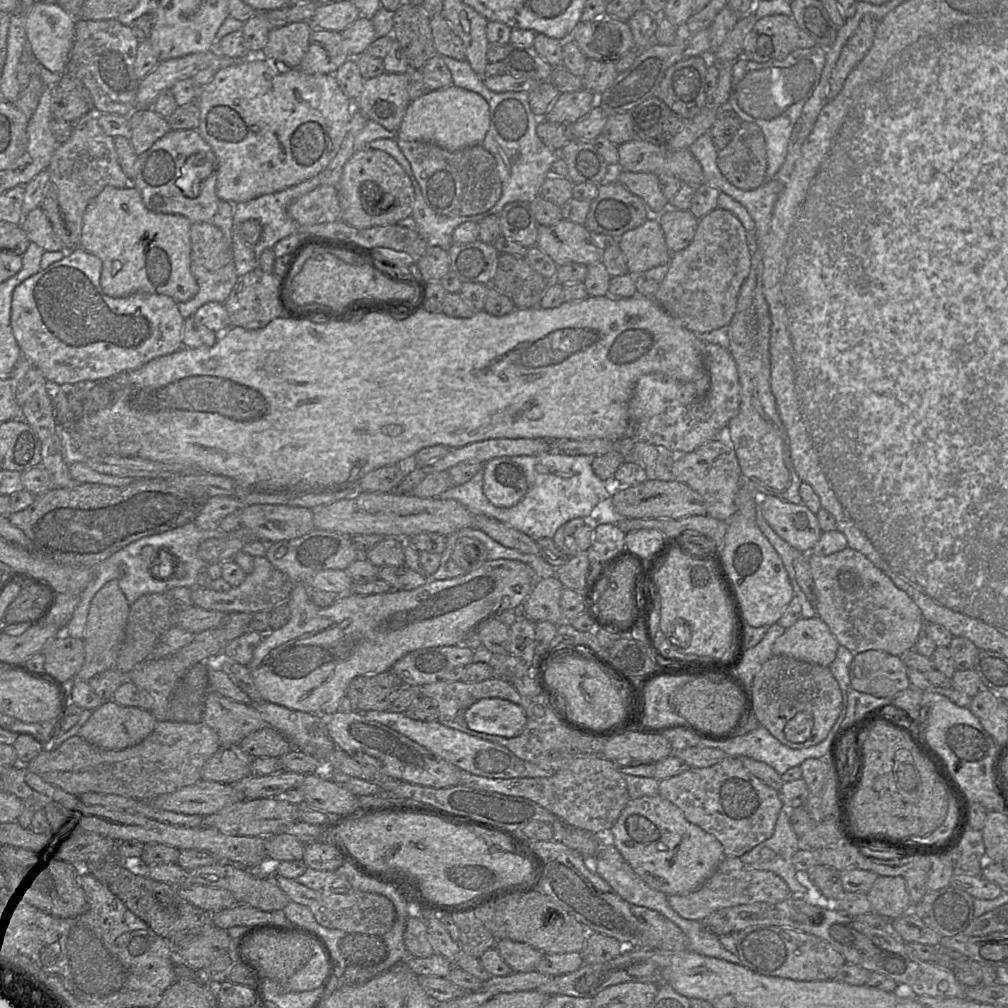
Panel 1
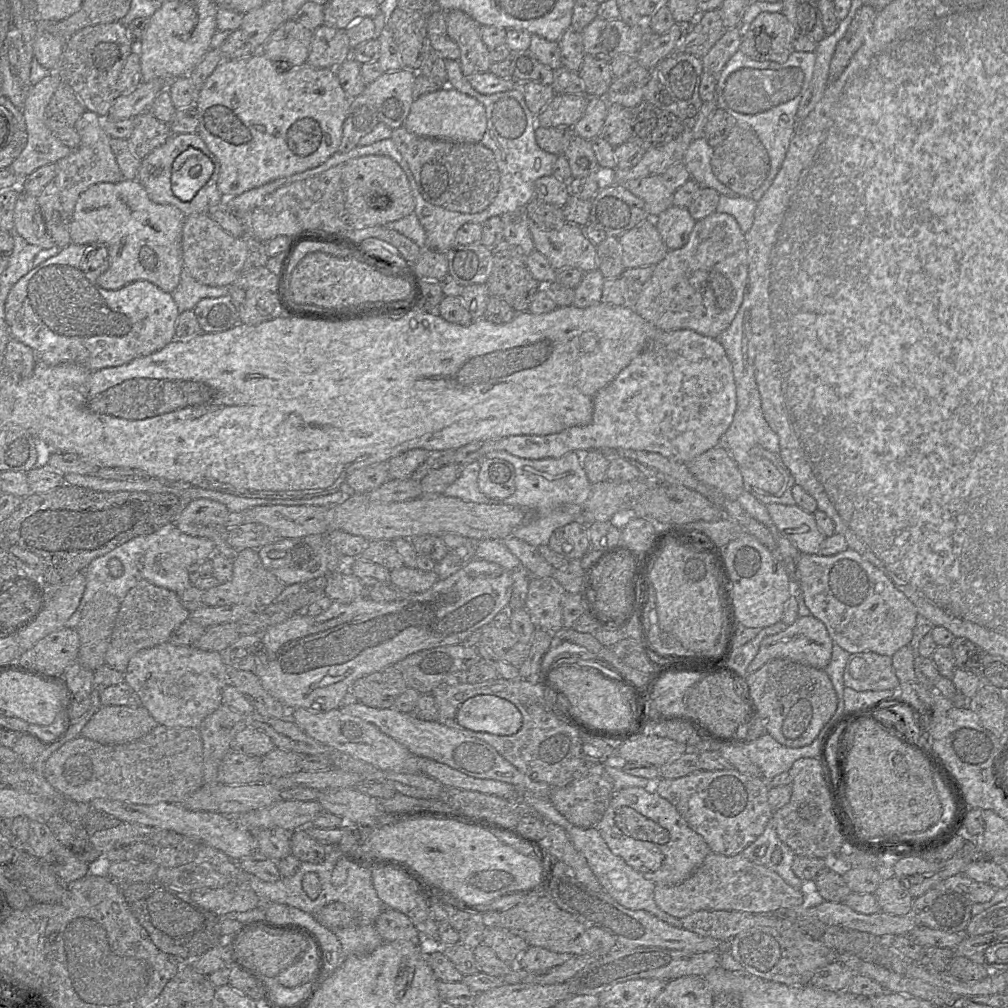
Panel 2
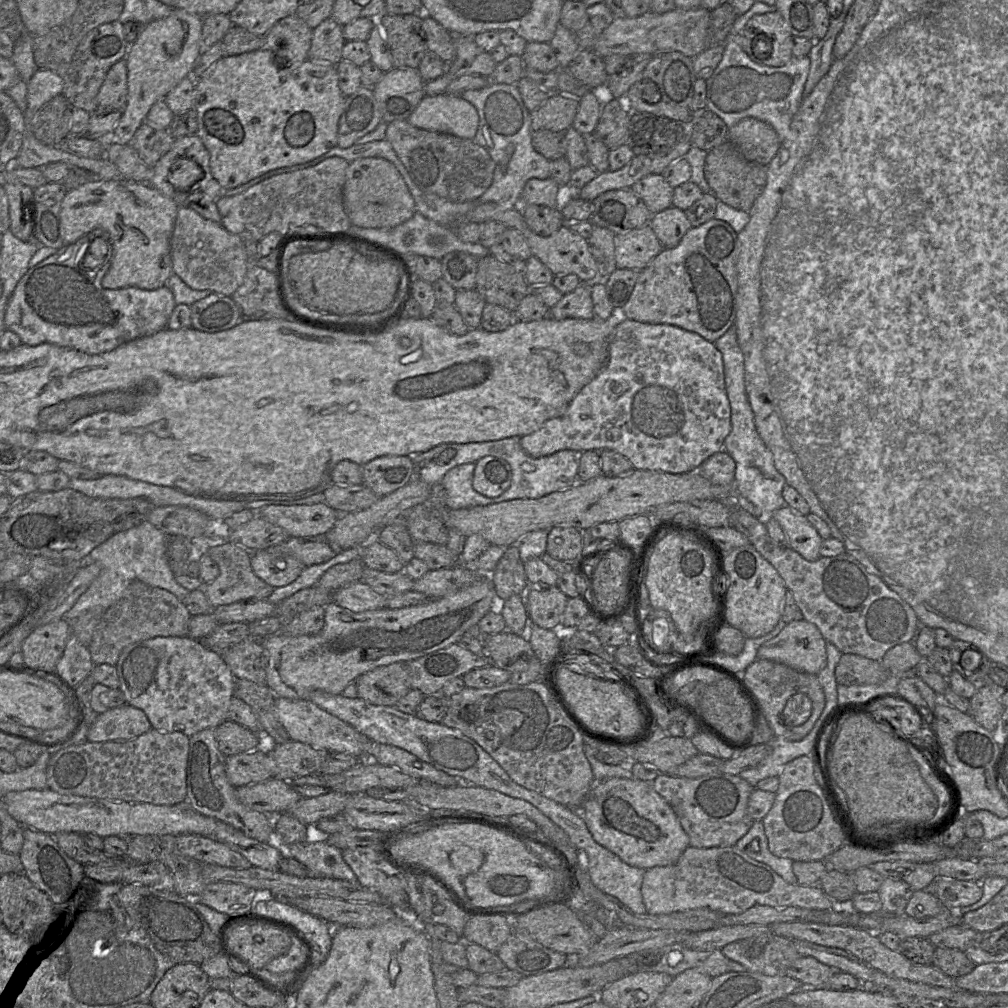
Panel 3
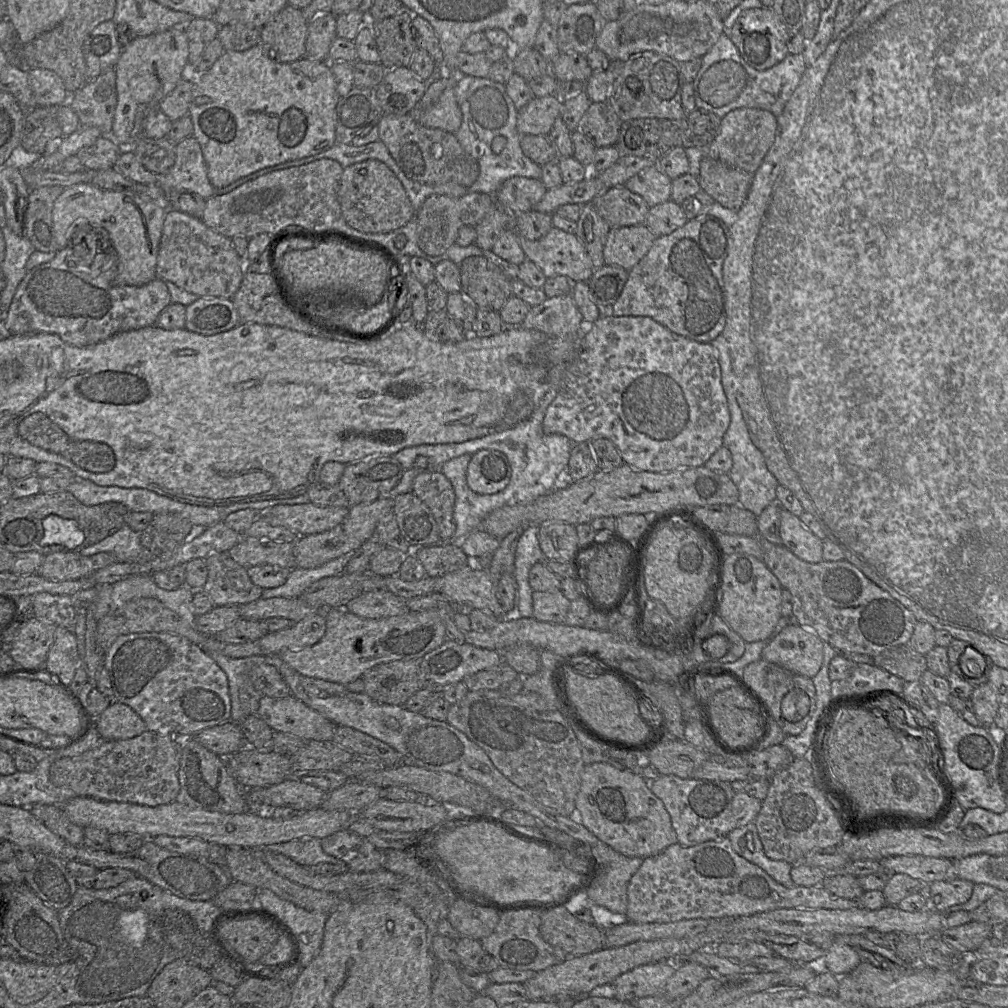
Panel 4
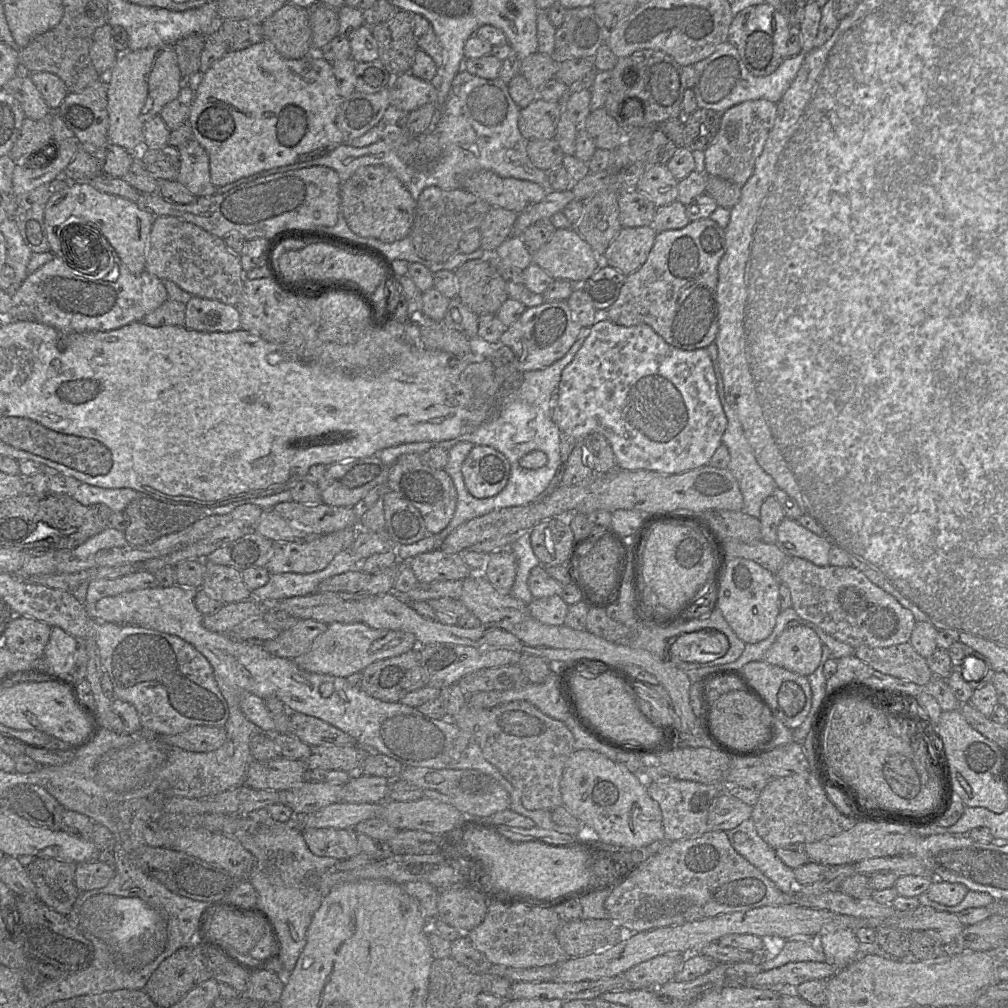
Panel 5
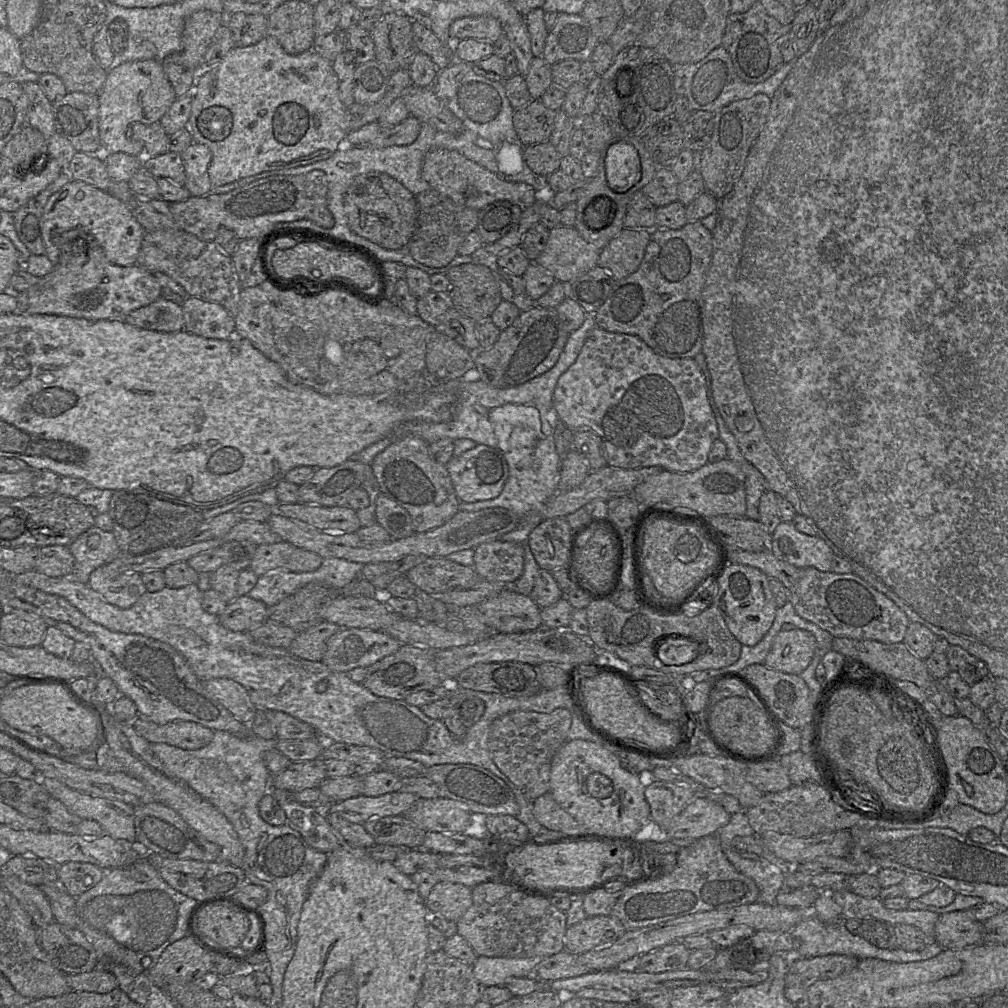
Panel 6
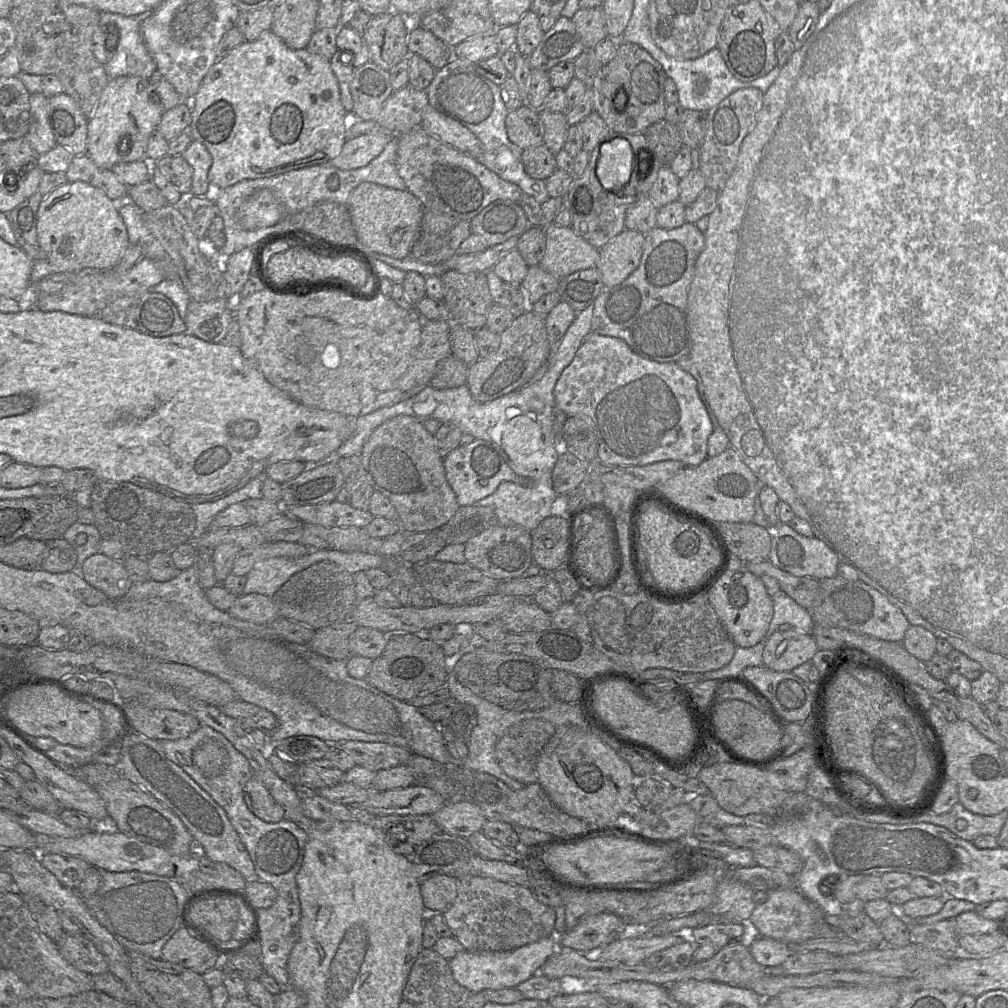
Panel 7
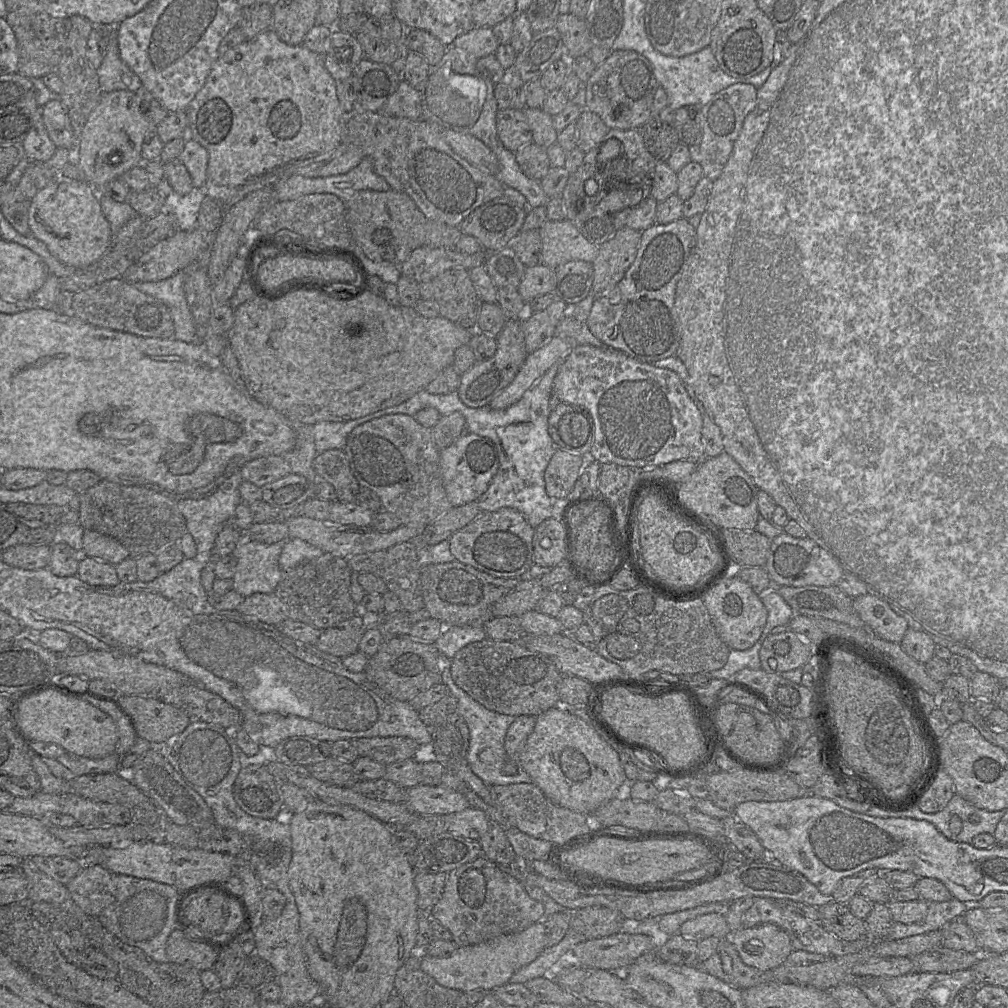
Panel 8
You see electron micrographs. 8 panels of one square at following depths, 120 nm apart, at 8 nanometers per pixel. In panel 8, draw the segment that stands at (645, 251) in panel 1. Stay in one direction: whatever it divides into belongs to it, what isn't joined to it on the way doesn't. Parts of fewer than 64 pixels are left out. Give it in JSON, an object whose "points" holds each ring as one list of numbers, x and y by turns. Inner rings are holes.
{"points":[[627,226,598,246,593,267,592,293,595,299,610,292,633,263,641,240,641,232]]}

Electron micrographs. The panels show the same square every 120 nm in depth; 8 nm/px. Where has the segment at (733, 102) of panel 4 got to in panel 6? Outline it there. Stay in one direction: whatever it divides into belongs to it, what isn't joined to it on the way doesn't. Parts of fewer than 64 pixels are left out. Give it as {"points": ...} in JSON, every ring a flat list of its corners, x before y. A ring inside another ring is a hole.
{"points":[[722,45,712,50,703,60,697,63,672,65,675,76,683,80,685,96,688,99,691,110,716,113,732,102,751,98,756,94,765,94,771,98,789,74,793,62,784,63,775,74,761,83,743,81,736,73,729,53]]}

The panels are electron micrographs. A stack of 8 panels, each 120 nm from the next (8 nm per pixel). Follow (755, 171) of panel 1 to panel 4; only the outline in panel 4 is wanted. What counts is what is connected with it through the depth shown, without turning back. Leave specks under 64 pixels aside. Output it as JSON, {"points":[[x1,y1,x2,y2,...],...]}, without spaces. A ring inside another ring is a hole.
{"points":[[706,155,700,164,698,180,701,189,714,201,725,208,738,211,747,199,753,174]]}

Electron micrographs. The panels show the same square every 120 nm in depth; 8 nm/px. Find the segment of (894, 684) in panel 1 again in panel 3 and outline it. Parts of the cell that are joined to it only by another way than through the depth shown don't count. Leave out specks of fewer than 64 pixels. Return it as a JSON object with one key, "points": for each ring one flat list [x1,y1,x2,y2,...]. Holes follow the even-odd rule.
{"points":[[842,653,834,675,837,684,844,686,878,684,888,676,880,661,851,653]]}

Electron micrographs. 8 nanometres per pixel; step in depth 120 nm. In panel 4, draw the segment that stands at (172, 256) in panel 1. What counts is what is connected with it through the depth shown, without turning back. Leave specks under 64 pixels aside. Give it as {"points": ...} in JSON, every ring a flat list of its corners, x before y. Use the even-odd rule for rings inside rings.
{"points":[[92,183,76,184,64,188,54,203,52,219,55,240,58,249,64,249,73,245,81,232,94,231,99,236,101,230,98,227,103,227,116,254,114,285,143,286,157,278,157,256,168,209,133,193,105,190]]}

